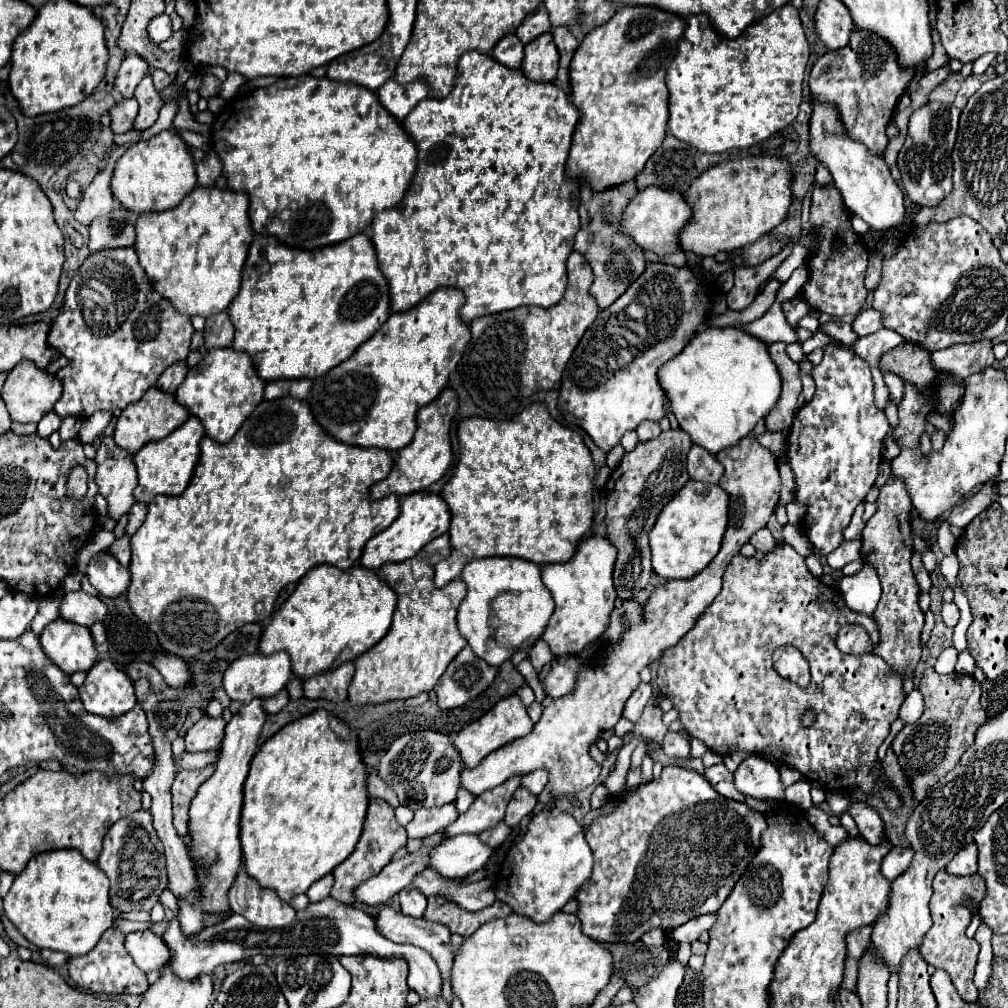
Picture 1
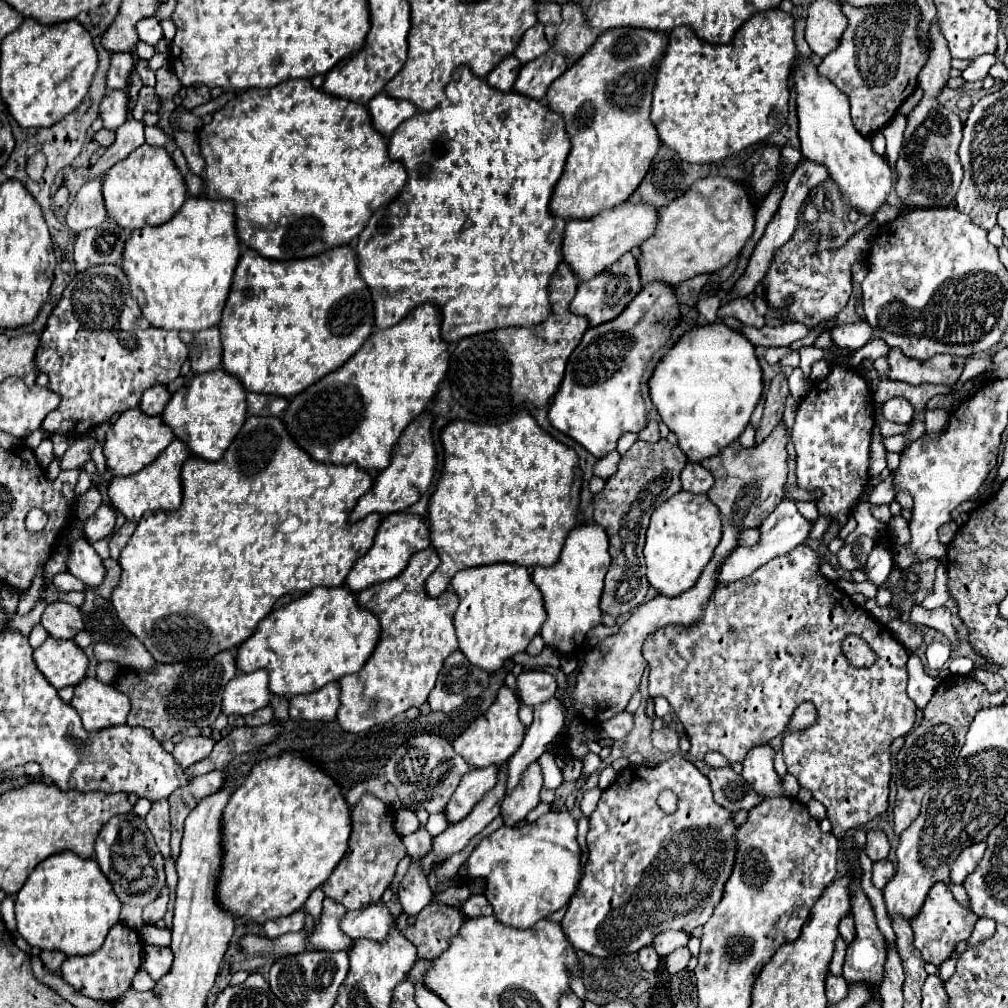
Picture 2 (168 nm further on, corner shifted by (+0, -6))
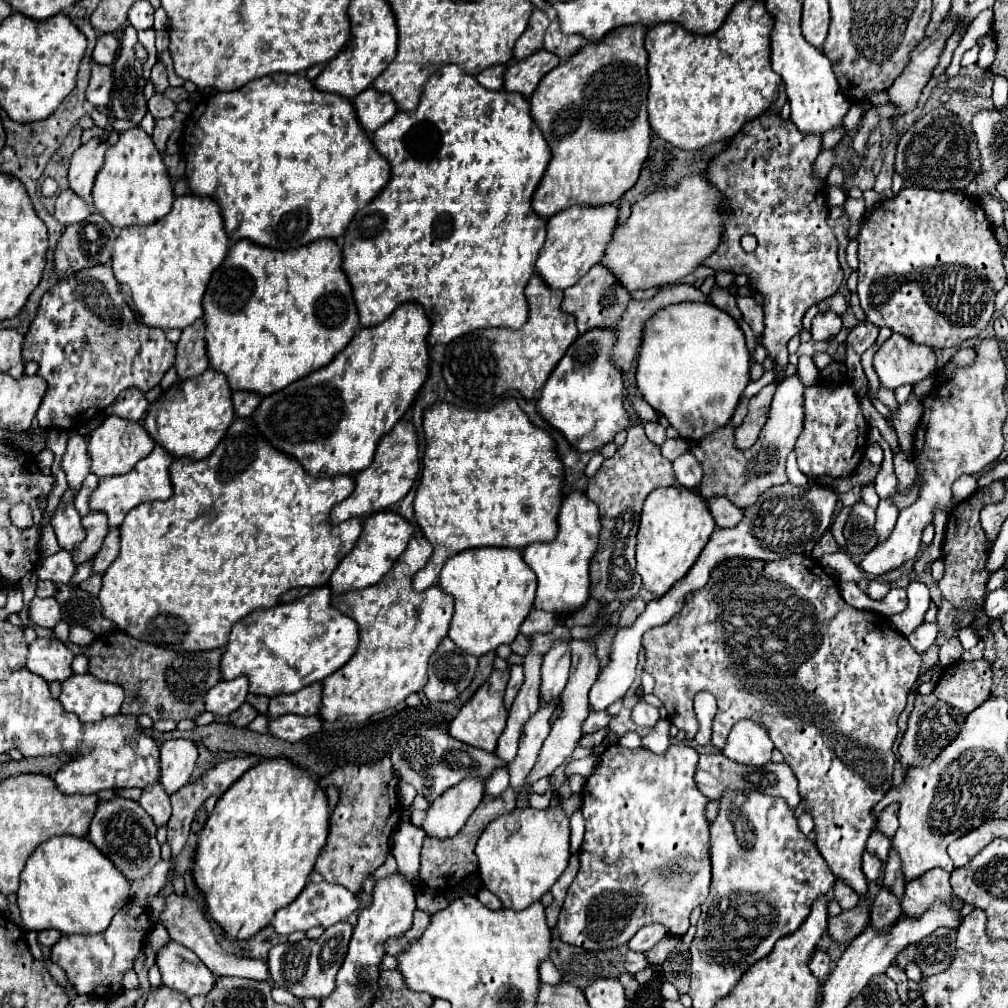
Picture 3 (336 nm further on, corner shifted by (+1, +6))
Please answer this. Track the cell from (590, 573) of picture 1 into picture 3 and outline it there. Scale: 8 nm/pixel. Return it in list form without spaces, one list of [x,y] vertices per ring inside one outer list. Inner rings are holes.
[[[580,491],[570,493],[558,513],[558,535],[550,543],[532,543],[522,551],[524,561],[538,577],[534,607],[552,613],[572,613],[590,599],[590,561],[598,547],[598,507]]]

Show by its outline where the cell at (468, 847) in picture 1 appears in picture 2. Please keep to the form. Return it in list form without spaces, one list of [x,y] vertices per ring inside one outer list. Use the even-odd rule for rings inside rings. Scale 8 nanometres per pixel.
[[[549,811],[539,817],[535,823],[523,827],[501,827],[489,837],[481,839],[471,857],[467,859],[467,871],[471,877],[485,879],[485,897],[493,905],[493,915],[515,929],[529,929],[539,919],[545,919],[549,913],[567,905],[581,877],[581,851],[577,845],[577,821],[569,811]]]

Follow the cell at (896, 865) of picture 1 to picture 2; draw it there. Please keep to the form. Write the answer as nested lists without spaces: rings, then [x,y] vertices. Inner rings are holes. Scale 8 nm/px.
[[[875,861],[873,863],[873,875],[871,875],[871,883],[877,887],[877,889],[883,889],[885,883],[895,875],[895,869],[893,869],[893,863],[891,861]]]

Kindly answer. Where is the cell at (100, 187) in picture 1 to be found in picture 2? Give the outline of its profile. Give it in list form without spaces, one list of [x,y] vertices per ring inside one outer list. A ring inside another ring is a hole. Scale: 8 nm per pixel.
[[[101,179],[85,183],[75,195],[73,203],[67,209],[65,225],[73,231],[85,231],[91,227],[99,227],[107,217],[103,195],[101,195]]]

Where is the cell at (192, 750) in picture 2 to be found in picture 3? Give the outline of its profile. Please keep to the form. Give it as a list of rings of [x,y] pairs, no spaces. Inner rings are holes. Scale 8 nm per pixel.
[[[170,739],[160,747],[160,783],[170,793],[190,781],[198,759],[198,743],[190,739]]]

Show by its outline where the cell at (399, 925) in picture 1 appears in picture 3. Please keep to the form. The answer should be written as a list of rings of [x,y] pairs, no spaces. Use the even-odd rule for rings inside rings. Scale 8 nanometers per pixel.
[[[308,883],[304,887],[304,891],[296,897],[294,903],[290,903],[288,907],[282,907],[276,911],[272,927],[276,929],[276,933],[280,935],[290,935],[294,931],[308,931],[310,927],[330,927],[334,923],[340,921],[348,921],[350,915],[356,915],[360,911],[360,901],[356,895],[352,895],[346,887],[340,885],[332,885],[332,883]]]

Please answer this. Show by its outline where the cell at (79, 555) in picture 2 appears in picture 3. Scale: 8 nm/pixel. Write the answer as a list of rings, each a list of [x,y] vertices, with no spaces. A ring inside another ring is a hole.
[[[58,505],[52,527],[58,537],[58,543],[66,551],[76,551],[76,547],[84,541],[84,527],[80,523],[80,513],[74,509],[74,505]]]

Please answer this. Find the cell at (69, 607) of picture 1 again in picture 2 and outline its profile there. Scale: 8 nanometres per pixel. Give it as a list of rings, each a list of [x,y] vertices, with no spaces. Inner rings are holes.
[[[51,603],[41,615],[41,625],[55,639],[73,639],[83,629],[83,615],[79,607],[69,603]]]

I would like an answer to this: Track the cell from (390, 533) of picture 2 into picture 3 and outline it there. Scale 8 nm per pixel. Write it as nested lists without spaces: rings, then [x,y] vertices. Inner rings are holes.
[[[378,511],[364,519],[362,535],[356,543],[356,547],[342,559],[342,563],[336,567],[336,571],[330,577],[330,589],[334,593],[344,593],[352,589],[364,589],[372,583],[380,581],[390,567],[396,563],[396,559],[404,553],[410,537],[414,535],[414,527],[408,519],[394,511]]]

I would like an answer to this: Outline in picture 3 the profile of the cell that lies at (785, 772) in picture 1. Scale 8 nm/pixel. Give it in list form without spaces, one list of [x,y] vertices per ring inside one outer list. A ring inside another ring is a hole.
[[[722,753],[714,755],[700,755],[698,769],[696,769],[696,783],[698,789],[708,797],[708,799],[718,799],[724,795],[724,791],[740,793],[740,791],[758,791],[758,793],[768,793],[774,797],[786,799],[790,807],[798,807],[800,803],[800,793],[798,793],[798,781],[794,771],[788,767],[788,763],[766,763],[762,767],[748,767],[740,765]]]

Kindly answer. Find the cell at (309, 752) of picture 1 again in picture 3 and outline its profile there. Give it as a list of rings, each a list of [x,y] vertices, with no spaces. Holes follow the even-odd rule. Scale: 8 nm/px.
[[[288,757],[262,759],[248,769],[232,787],[218,799],[214,811],[198,835],[194,881],[204,891],[208,901],[206,917],[216,921],[232,939],[250,939],[264,929],[274,913],[292,903],[306,887],[308,875],[322,853],[330,831],[330,805],[324,787],[308,775],[306,769],[294,767]]]

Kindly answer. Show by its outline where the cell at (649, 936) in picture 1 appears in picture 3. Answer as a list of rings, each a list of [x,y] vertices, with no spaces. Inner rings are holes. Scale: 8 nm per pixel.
[[[628,951],[626,953],[626,971],[628,973],[638,973],[638,971],[644,971],[644,969],[648,969],[650,967],[650,963],[648,963],[648,957],[646,957],[646,953],[642,953],[642,951]]]

